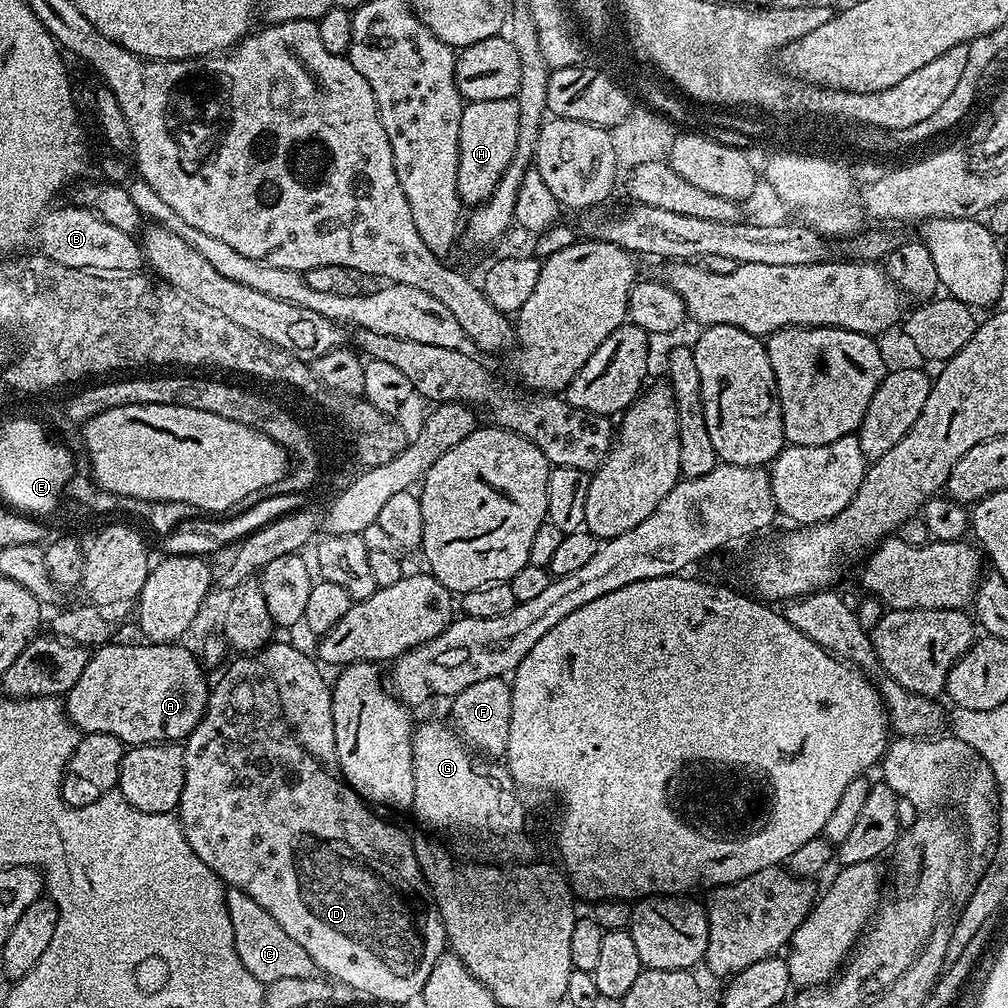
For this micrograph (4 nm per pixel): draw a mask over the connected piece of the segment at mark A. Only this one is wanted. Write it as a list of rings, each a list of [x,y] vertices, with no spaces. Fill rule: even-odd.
[[[180,642],[116,643],[97,647],[88,657],[82,678],[67,692],[66,707],[73,724],[84,734],[114,734],[125,746],[187,741],[208,709],[210,680],[204,677],[205,665]]]

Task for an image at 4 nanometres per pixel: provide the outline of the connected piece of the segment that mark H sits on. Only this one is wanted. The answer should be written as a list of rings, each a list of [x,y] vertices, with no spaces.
[[[515,99],[510,100],[477,100],[465,103],[462,114],[462,126],[458,134],[458,194],[465,205],[485,204],[494,194],[494,188],[502,178],[506,166],[514,158],[514,150],[518,142],[518,106]]]

